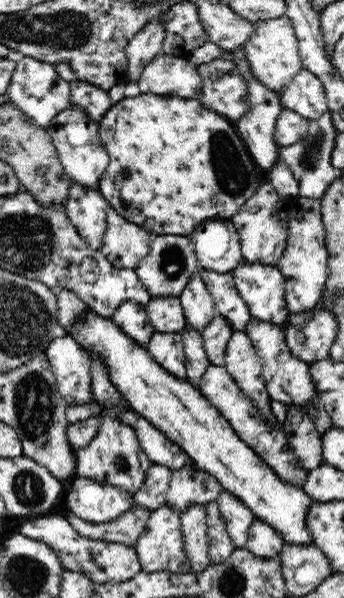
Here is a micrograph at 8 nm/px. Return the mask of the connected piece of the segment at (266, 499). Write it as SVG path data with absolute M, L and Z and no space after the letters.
M87 307L76 322L72 322L61 335L72 337L90 358L99 358L106 367L110 383L116 387L120 397L128 401L132 410L142 415L151 422L160 432L163 432L170 441L178 444L182 451L194 461L194 466L216 477L220 481L223 490L231 492L240 499L252 512L266 524L276 529L290 544L313 544L310 531L306 527L306 510L310 506L310 498L303 487L294 487L284 483L274 475L274 471L252 451L232 429L230 423L213 407L208 399L200 393L200 389L192 387L188 381L170 374L165 368L160 367L150 356L147 348L140 342L133 340L111 318L100 316Z

